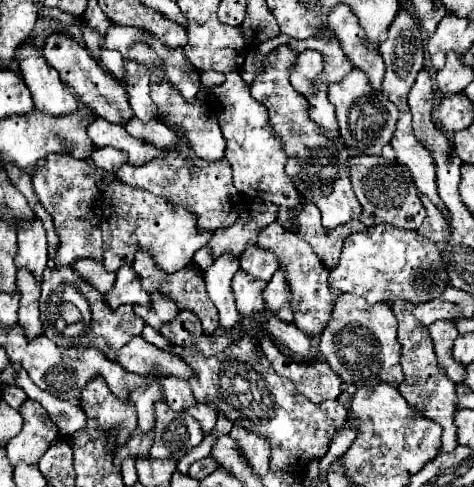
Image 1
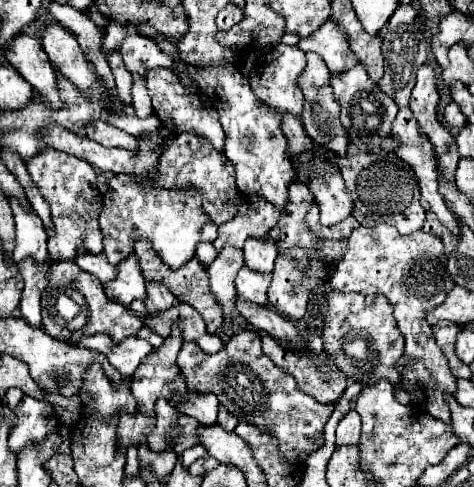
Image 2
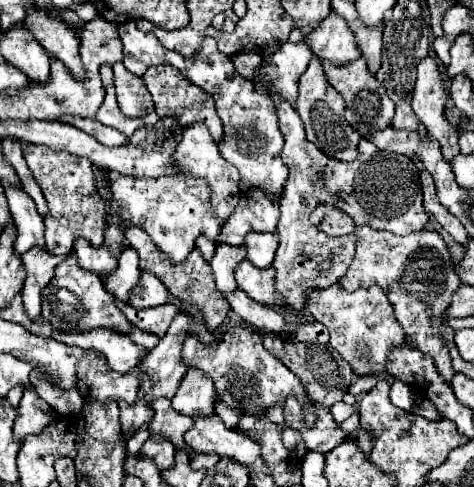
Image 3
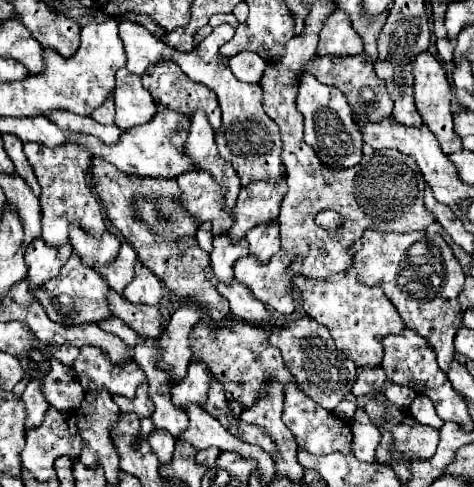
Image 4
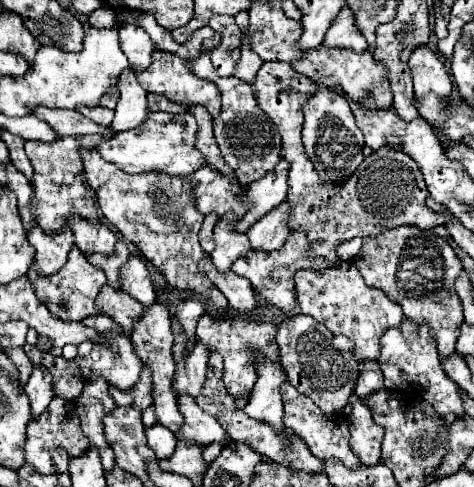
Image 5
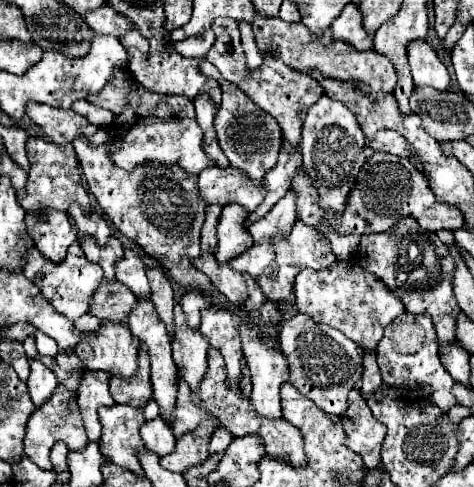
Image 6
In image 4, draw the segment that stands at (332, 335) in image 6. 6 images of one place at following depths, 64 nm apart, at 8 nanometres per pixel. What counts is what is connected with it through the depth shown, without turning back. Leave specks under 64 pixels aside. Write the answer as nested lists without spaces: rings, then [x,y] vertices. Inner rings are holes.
[[[310,316],[292,320],[276,330],[272,330],[270,344],[282,352],[282,360],[284,360],[286,368],[292,372],[296,386],[324,410],[334,410],[352,392],[356,364],[352,360],[348,360],[336,348],[328,328],[324,328]]]

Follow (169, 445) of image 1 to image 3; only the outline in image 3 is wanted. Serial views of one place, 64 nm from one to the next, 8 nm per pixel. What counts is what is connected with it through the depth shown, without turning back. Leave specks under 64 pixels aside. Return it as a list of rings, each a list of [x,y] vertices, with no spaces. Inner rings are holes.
[[[168,398],[156,400],[156,404],[152,404],[152,408],[154,408],[154,418],[150,420],[150,434],[162,434],[176,448],[188,448],[184,442],[184,434],[192,428],[194,420],[190,416],[176,412],[170,406]]]

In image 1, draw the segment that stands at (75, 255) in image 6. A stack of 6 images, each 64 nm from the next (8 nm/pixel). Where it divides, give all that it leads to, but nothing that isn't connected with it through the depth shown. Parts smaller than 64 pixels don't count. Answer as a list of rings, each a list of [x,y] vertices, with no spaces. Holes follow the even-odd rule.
[[[72,266],[68,268],[46,268],[42,280],[42,296],[40,296],[40,312],[44,334],[54,340],[58,346],[74,346],[88,348],[90,342],[98,336],[106,338],[108,346],[120,350],[130,338],[140,336],[144,328],[144,320],[134,314],[132,306],[110,308],[106,300],[100,300],[100,292],[96,288],[88,288]]]

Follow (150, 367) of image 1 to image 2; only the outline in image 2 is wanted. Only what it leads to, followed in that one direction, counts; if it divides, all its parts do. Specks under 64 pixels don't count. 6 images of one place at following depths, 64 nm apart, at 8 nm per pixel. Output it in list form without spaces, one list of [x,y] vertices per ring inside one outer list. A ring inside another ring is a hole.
[[[84,336],[84,340],[80,340],[80,346],[104,354],[122,376],[132,376],[140,362],[152,352],[152,346],[136,336],[130,336],[120,344],[112,344],[108,336]]]

